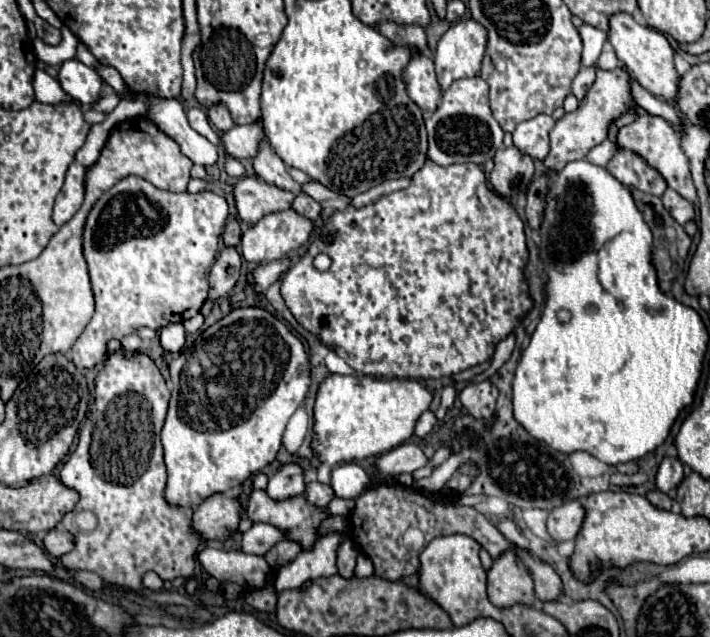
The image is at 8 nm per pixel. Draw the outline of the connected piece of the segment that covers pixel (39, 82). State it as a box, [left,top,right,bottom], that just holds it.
[33,70,81,106]

